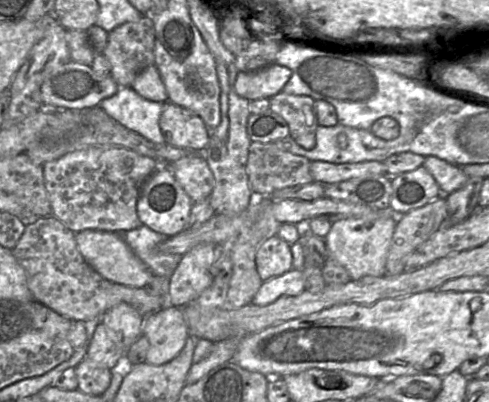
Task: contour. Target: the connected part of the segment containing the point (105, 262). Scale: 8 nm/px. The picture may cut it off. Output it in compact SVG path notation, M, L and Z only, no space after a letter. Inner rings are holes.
M83 230L75 234L78 250L86 263L104 279L128 287L147 287L153 274L121 237L120 233Z

